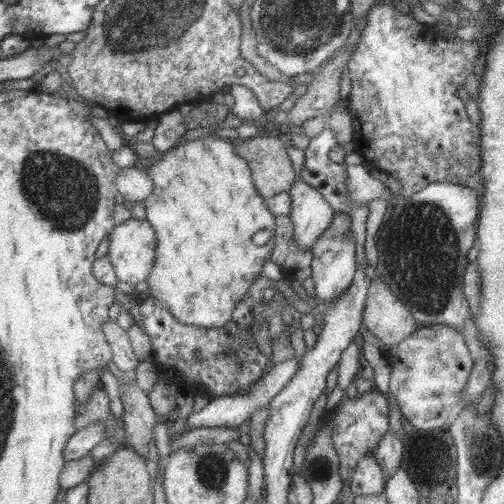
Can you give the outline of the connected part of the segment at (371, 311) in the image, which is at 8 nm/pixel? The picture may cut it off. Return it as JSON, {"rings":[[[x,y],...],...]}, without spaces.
{"rings":[[[378,276],[371,280],[362,322],[386,346],[400,344],[417,331],[410,309]]]}

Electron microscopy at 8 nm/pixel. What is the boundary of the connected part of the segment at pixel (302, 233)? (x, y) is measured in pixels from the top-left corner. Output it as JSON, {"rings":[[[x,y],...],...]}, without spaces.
{"rings":[[[298,179],[289,190],[292,208],[289,215],[294,224],[294,242],[310,250],[316,240],[326,232],[335,210],[328,201],[309,184]]]}

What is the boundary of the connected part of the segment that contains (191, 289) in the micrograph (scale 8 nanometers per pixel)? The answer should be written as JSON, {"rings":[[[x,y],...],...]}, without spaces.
{"rings":[[[212,136],[188,140],[161,155],[152,166],[144,168],[153,180],[154,191],[143,203],[147,221],[157,236],[156,260],[147,279],[149,293],[164,301],[174,319],[182,324],[220,328],[230,321],[238,301],[246,296],[254,279],[263,275],[263,266],[270,260],[274,240],[271,238],[265,245],[256,245],[252,236],[259,230],[274,233],[276,217],[256,190],[248,161],[236,154],[233,140]]]}

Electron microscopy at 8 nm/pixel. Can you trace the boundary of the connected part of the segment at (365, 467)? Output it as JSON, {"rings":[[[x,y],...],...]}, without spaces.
{"rings":[[[368,455],[358,461],[351,477],[350,491],[355,496],[379,496],[383,494],[386,481],[386,475],[374,455]]]}

